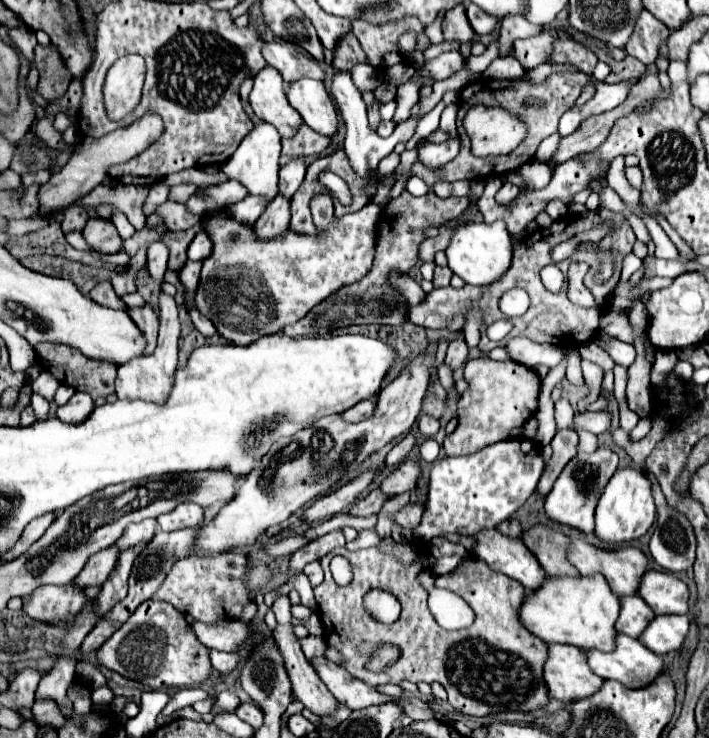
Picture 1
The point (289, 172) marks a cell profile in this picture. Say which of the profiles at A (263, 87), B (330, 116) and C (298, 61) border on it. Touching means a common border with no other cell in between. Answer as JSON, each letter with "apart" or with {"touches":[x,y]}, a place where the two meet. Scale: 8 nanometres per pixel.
{"A":"apart","B":"apart","C":"apart"}

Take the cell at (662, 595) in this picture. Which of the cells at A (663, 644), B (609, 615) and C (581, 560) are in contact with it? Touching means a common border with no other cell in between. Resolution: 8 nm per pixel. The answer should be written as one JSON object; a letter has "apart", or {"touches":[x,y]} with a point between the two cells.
{"A":{"touches":[671,614]},"B":"apart","C":{"touches":[640,579]}}

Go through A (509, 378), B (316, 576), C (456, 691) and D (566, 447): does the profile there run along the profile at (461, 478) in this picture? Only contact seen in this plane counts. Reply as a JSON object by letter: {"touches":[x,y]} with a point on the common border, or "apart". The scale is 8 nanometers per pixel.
{"A":{"touches":[478,451]},"B":"apart","C":{"touches":[420,542]},"D":{"touches":[540,477]}}

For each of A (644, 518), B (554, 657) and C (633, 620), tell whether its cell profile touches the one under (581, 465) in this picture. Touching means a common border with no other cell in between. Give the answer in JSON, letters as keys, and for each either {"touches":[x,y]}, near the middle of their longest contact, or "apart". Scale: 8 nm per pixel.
{"A":{"touches":[594,513]},"B":"apart","C":"apart"}

